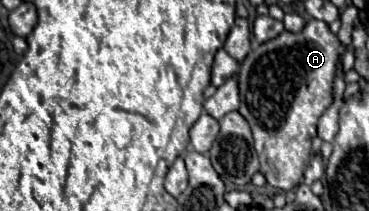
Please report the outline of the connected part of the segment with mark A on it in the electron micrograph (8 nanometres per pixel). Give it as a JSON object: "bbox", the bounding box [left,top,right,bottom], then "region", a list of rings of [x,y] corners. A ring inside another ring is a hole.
{"bbox":[240,19,346,191],"region":[[[308,19],[302,31],[282,31],[278,37],[252,49],[240,65],[240,113],[250,123],[260,171],[266,181],[282,191],[300,185],[312,157],[310,143],[316,137],[320,115],[332,105],[336,65],[346,47],[318,19]]]}

